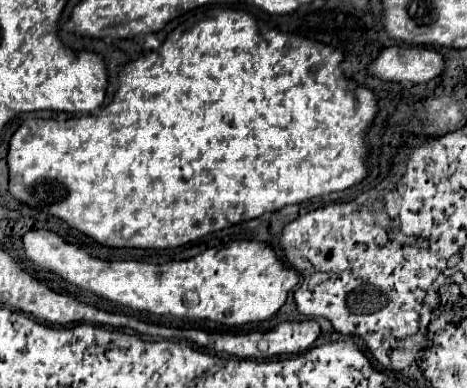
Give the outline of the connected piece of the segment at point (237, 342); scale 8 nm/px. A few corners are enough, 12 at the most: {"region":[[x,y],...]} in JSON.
{"region":[[281,322],[269,332],[211,334],[211,350],[237,358],[301,354],[319,324]]}

